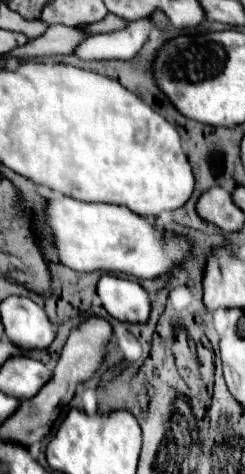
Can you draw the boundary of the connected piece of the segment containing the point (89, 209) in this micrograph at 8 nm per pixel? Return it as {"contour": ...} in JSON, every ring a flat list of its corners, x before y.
{"contour":[[66,196,50,198,46,200,46,224,52,232,52,244,60,262,76,272,112,270,138,278,158,278,172,272,176,260,182,262,190,248,186,238,158,238,154,226,146,218,116,204,90,204]]}

